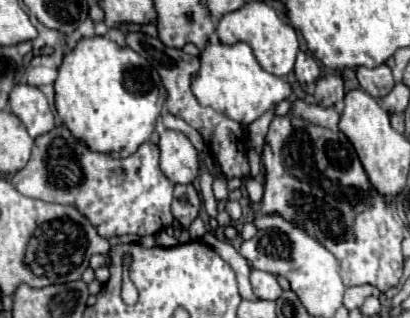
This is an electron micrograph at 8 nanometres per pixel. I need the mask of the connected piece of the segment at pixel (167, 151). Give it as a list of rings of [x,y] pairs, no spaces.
[[[163,131],[161,141],[161,171],[173,183],[193,183],[199,177],[199,151],[181,131]]]

